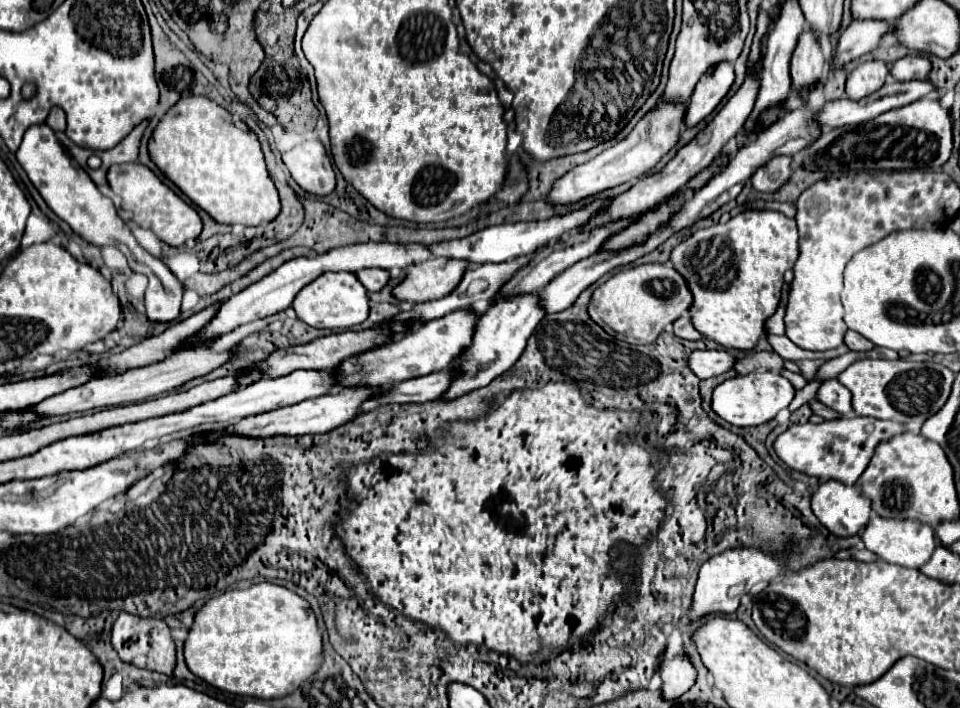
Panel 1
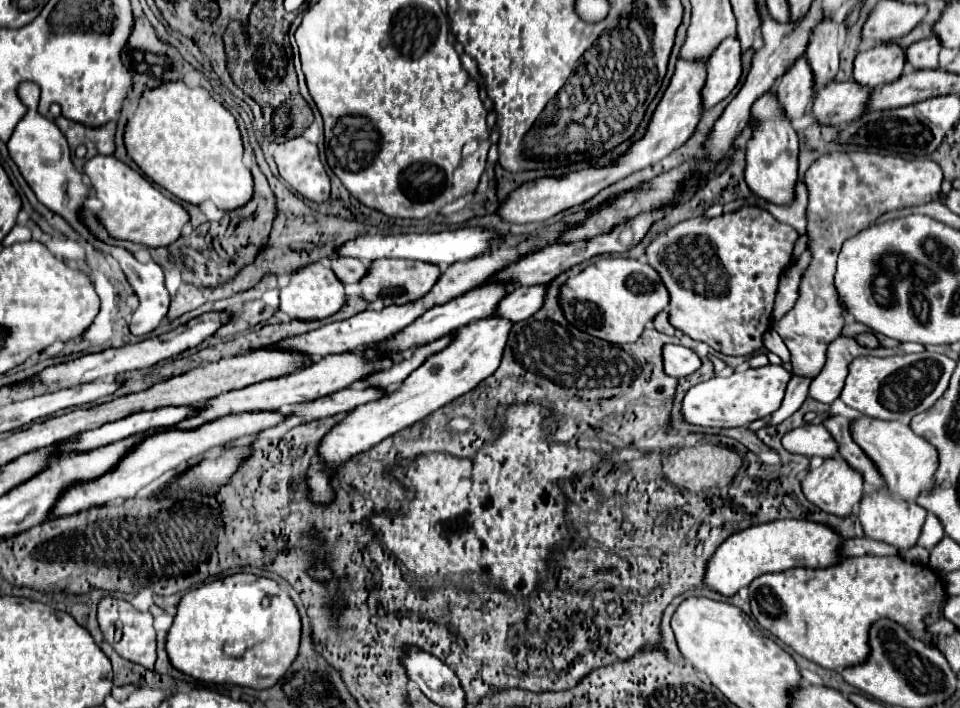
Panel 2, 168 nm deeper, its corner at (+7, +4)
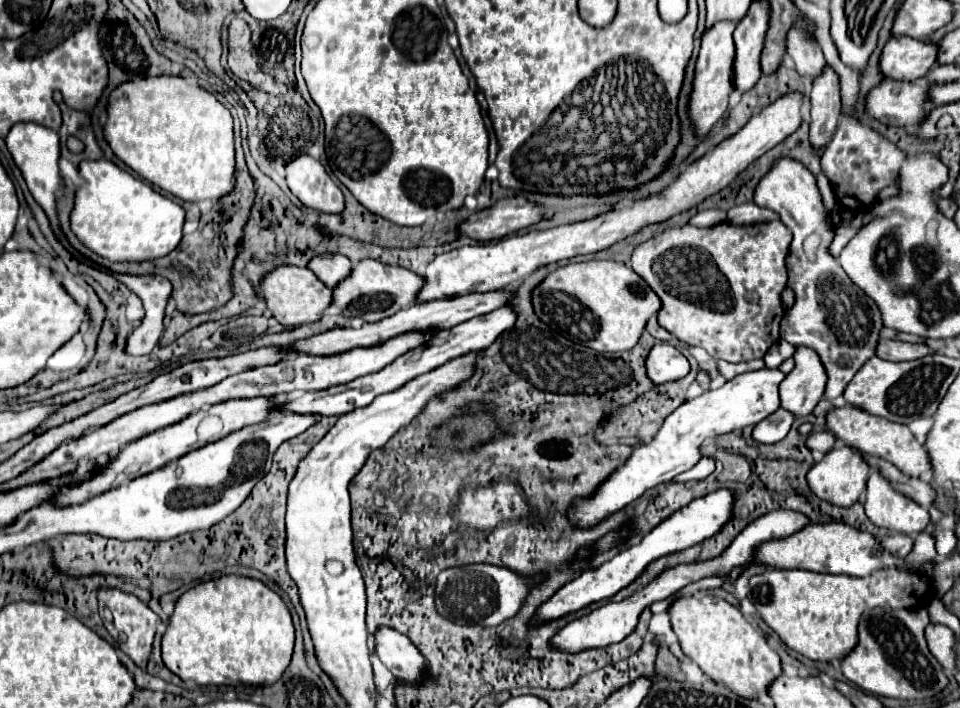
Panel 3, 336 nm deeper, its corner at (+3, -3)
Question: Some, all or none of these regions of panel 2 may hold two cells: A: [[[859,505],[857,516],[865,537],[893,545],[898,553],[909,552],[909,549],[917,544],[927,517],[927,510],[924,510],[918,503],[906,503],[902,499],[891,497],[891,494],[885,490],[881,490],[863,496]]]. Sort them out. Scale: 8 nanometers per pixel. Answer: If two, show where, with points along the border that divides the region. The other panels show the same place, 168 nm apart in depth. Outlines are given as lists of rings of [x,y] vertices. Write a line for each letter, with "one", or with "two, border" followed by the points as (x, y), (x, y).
A: one

